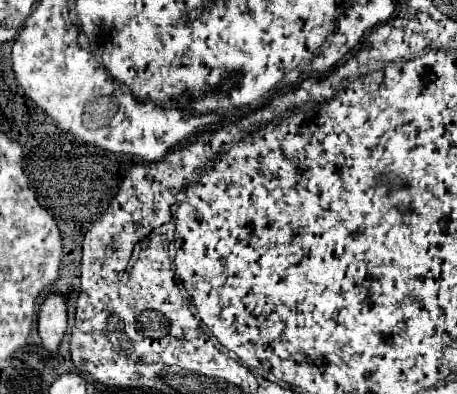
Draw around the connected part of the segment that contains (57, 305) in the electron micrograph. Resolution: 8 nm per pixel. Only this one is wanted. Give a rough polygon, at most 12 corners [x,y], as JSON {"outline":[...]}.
{"outline":[[48,294],[40,306],[38,334],[50,356],[66,332],[66,302]]}

